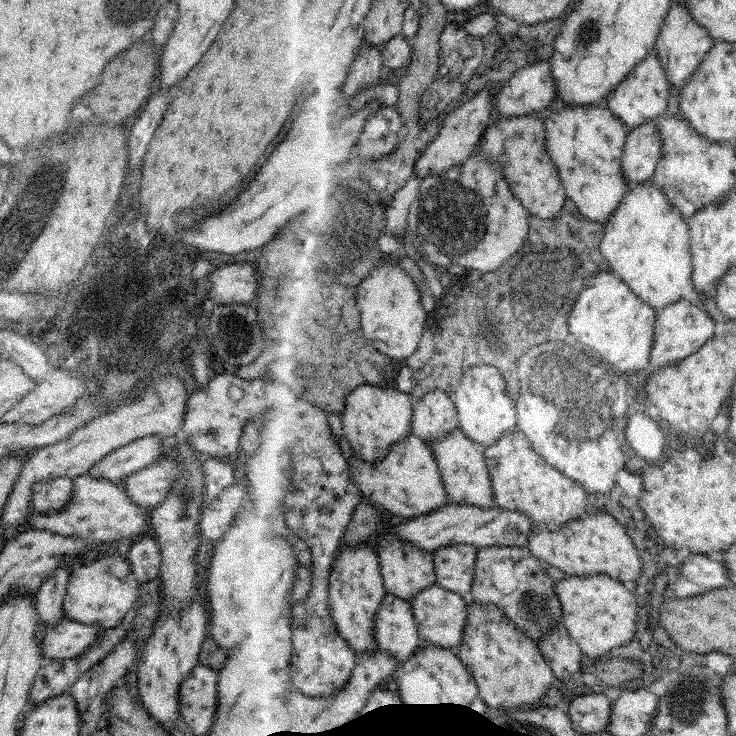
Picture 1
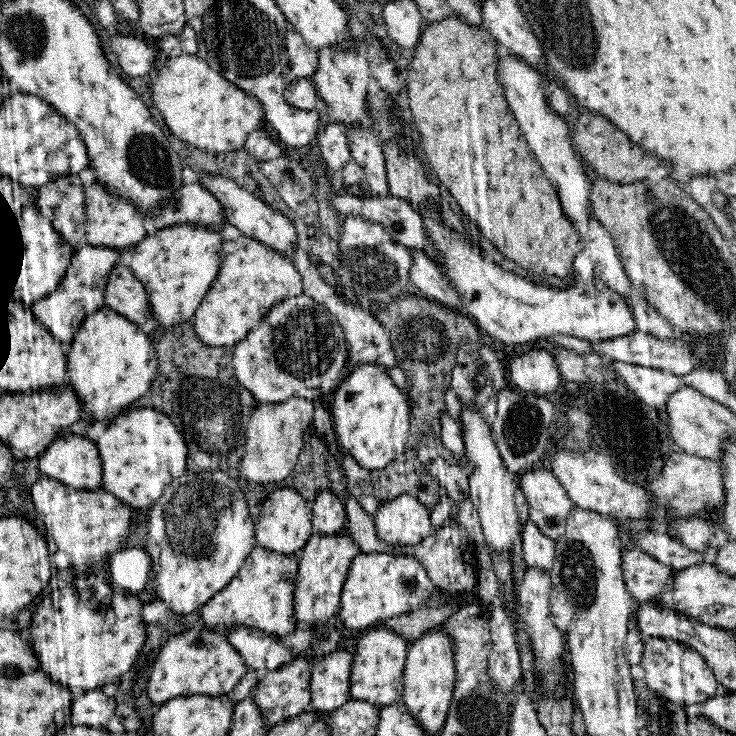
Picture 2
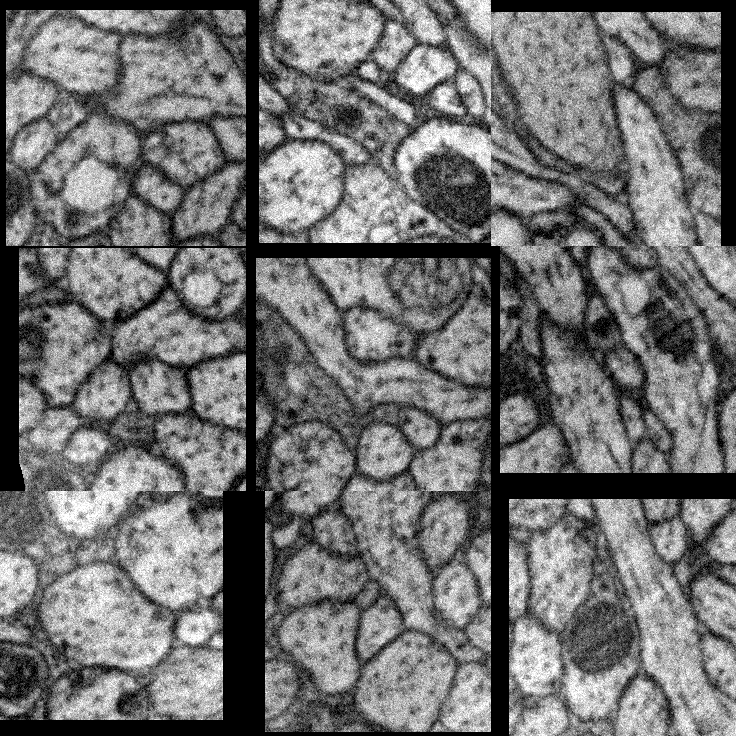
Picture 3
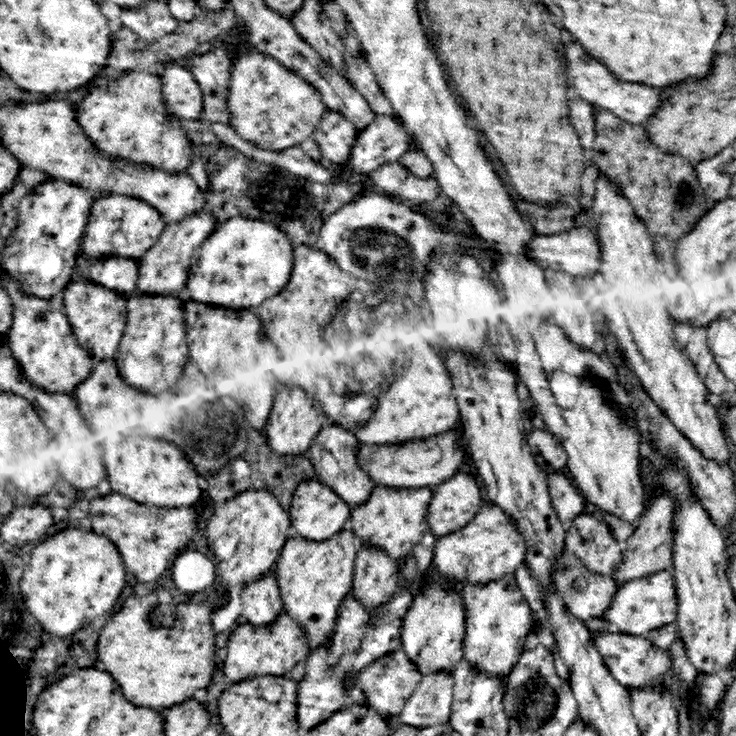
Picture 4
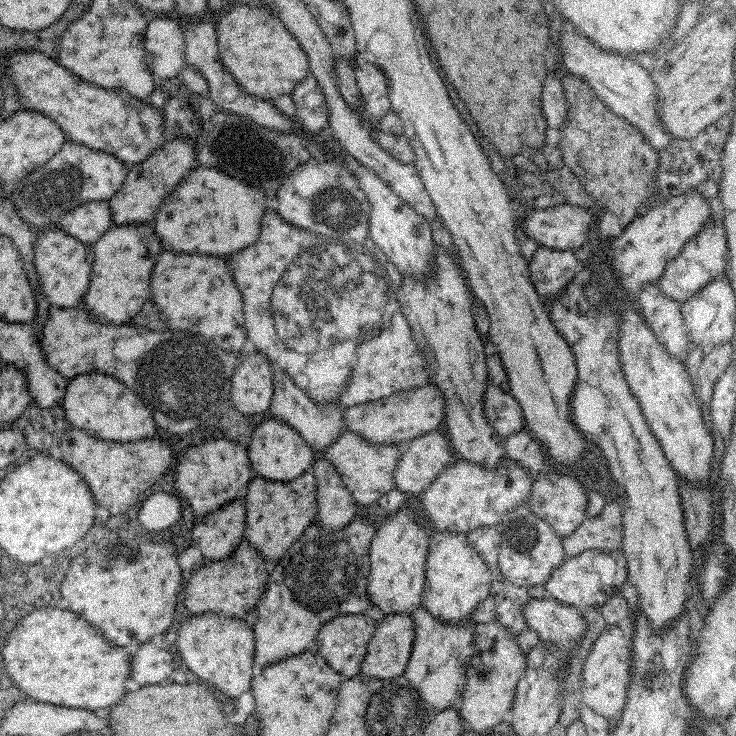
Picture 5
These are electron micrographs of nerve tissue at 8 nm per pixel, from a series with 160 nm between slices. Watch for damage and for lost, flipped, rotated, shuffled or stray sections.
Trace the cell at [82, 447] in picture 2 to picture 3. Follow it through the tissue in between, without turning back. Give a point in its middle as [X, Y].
[158, 389]

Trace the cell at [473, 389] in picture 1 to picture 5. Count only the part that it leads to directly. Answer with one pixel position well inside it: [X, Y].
[277, 453]

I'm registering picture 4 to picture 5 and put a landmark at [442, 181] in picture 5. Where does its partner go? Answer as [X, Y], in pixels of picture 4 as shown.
[474, 212]

